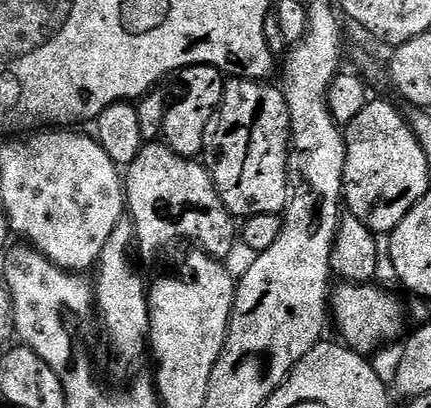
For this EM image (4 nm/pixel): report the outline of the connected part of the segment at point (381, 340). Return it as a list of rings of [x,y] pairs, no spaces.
[[[338,282],[331,291],[331,323],[341,334],[340,342],[363,356],[368,356],[382,345],[396,344],[406,334],[404,305],[389,289],[373,283]]]

